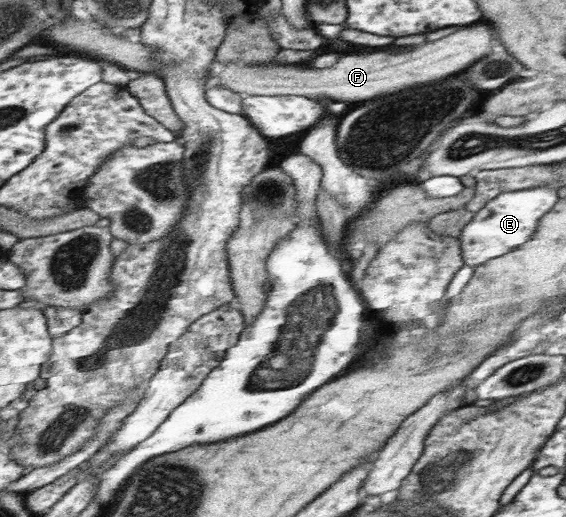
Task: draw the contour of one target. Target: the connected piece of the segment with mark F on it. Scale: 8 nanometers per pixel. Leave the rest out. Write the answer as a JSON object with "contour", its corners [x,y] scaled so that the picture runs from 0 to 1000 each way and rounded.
{"contour":[[[834,48],[728,95],[714,91],[703,99],[661,99],[661,103],[618,106],[618,110],[608,106],[604,114],[595,114],[588,130],[574,133],[548,130],[530,133],[518,130],[518,124],[495,126],[484,118],[445,126],[438,114],[403,122],[376,116],[367,135],[369,145],[364,147],[366,168],[398,168],[424,184],[428,191],[438,186],[534,186],[560,195],[572,207],[588,195],[633,199],[633,195],[689,184],[739,161],[774,157],[822,135],[820,130],[827,130],[841,114],[866,103],[869,75],[873,75],[873,60],[866,52]]]}

